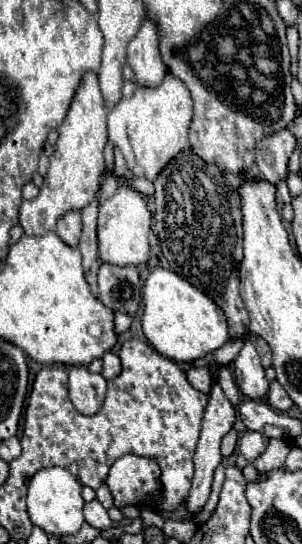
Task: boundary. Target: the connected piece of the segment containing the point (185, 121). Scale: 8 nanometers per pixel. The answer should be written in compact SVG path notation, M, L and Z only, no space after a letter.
M167 70L159 86L137 86L131 98L123 98L109 110L109 140L123 152L135 176L155 180L171 156L189 148L189 124L193 118L193 98L187 86Z

